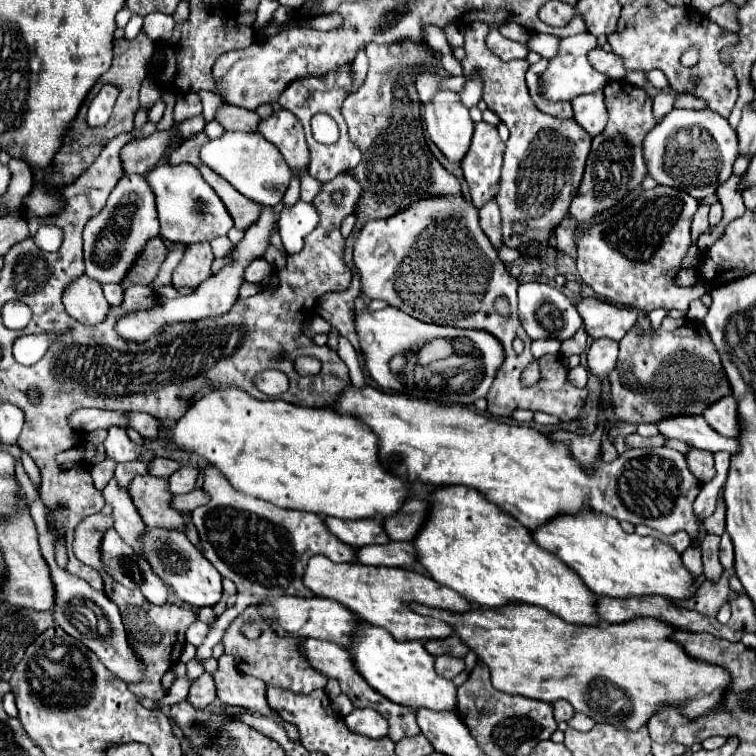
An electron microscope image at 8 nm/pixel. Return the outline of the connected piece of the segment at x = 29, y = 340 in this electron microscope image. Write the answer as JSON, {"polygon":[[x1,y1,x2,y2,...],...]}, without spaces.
{"polygon":[[39,333,39,335,23,335,13,343,13,357,23,365,37,363,51,343,57,341,55,333]]}

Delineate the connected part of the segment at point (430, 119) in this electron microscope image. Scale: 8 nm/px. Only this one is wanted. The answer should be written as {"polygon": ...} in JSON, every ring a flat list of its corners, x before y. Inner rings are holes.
{"polygon":[[439,91,435,99,423,107,423,119,427,133,439,151,443,151,451,163,461,165,471,147,473,121,469,109,459,103,459,95]]}

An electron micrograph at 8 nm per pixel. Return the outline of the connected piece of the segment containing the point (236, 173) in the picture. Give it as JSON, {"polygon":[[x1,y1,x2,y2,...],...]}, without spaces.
{"polygon":[[225,131,221,137,205,143,199,157,203,165,229,181,239,193,261,205,277,205,291,179,291,171,287,163,283,163,283,155,279,155,279,149,273,147,271,141,263,139,261,133]]}

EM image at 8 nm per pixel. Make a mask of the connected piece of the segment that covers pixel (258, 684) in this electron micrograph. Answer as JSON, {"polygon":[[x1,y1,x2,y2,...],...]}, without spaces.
{"polygon":[[231,655,219,657,219,671,213,675,217,685,217,697,225,705,239,705,247,711,261,713,265,717,279,719,285,727,291,741,299,741,299,729,293,723,287,723,277,711,273,711,267,703,267,685,261,679,243,675,237,671]]}

